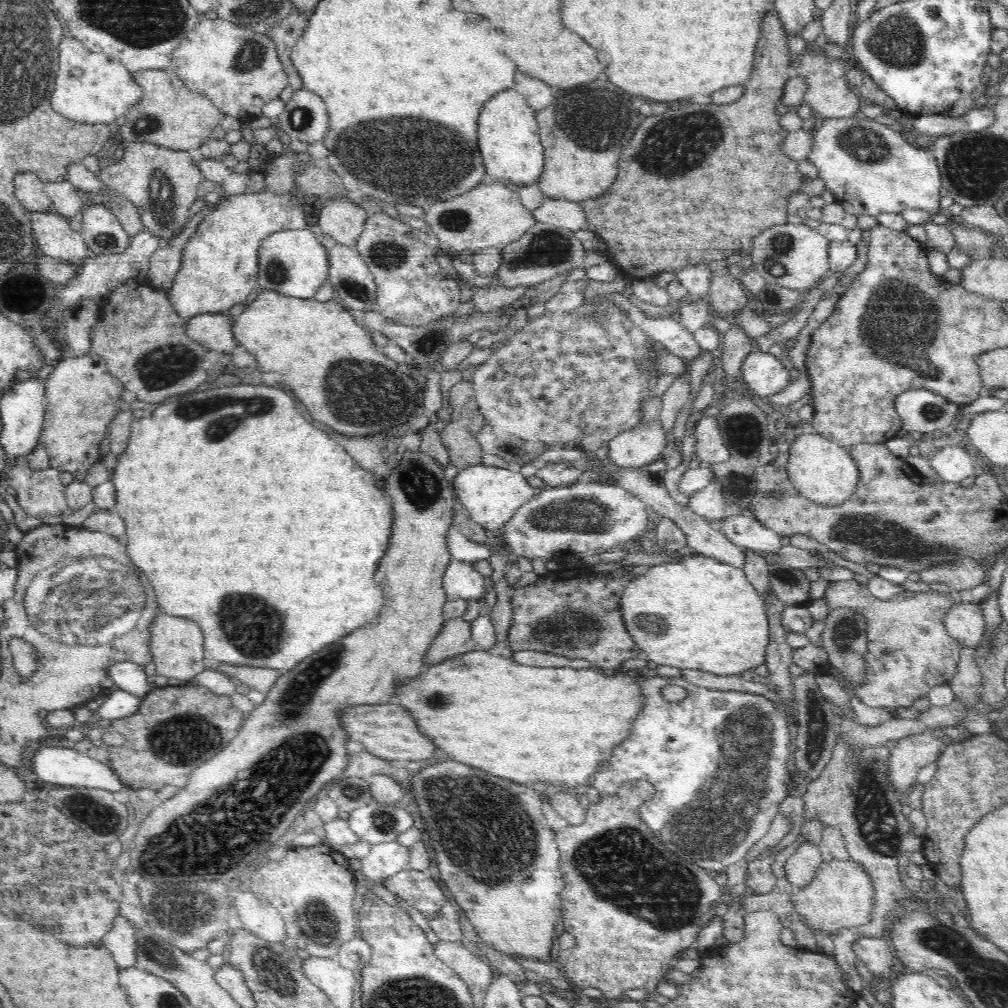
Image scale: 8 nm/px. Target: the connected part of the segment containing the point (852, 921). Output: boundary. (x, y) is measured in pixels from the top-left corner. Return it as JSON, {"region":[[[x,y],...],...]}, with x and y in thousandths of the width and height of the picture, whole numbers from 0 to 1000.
{"region":[[[825,852],[816,855],[810,865],[810,871],[796,882],[789,882],[785,888],[787,901],[806,923],[827,929],[836,921],[855,920],[861,917],[867,900],[866,876],[853,856],[843,852]]]}

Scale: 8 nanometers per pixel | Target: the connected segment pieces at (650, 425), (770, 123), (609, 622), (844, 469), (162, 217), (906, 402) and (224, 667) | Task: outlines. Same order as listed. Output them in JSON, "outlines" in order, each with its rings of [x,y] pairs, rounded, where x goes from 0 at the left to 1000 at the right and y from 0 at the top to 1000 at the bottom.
{"outlines":[[[[654,414],[613,430],[603,438],[603,453],[615,465],[644,461],[658,454],[661,428]]],[[[762,9],[757,18],[754,27],[754,40],[750,44],[749,58],[747,62],[746,73],[737,82],[738,93],[725,101],[724,103],[700,103],[700,105],[692,105],[692,103],[685,103],[677,109],[663,109],[661,113],[655,115],[645,115],[641,117],[635,127],[631,129],[629,137],[625,139],[625,143],[619,147],[617,155],[615,155],[615,175],[609,180],[607,185],[601,190],[585,197],[576,199],[576,205],[579,209],[583,222],[589,222],[589,230],[595,238],[602,243],[602,258],[613,266],[613,270],[623,276],[639,277],[646,276],[656,270],[673,270],[677,266],[693,262],[704,262],[708,258],[716,258],[722,256],[729,251],[736,254],[742,254],[745,249],[746,238],[751,235],[754,230],[762,225],[775,223],[780,221],[782,210],[780,202],[786,191],[794,191],[796,184],[804,181],[803,177],[798,176],[792,168],[790,168],[790,159],[786,159],[785,155],[776,153],[773,149],[774,144],[780,139],[782,130],[773,124],[774,114],[770,112],[770,103],[775,101],[780,80],[786,75],[784,70],[785,53],[782,47],[782,35],[778,31],[778,25],[770,13],[770,9]]],[[[613,565],[605,573],[593,572],[593,569],[597,569],[597,567],[587,566],[581,569],[574,567],[569,573],[556,573],[556,575],[548,573],[548,571],[546,573],[536,571],[529,579],[508,584],[509,611],[503,636],[509,647],[526,645],[566,654],[579,653],[585,657],[587,663],[604,668],[616,666],[616,660],[621,655],[637,651],[635,642],[621,625],[614,600],[619,584],[625,577],[623,567]]],[[[797,431],[785,438],[781,471],[788,484],[798,493],[815,501],[837,498],[847,487],[852,475],[851,461],[847,459],[841,444],[823,438],[813,431]]],[[[125,141],[122,146],[120,159],[101,166],[96,176],[109,190],[130,199],[139,211],[142,228],[156,234],[164,244],[165,238],[177,234],[189,216],[187,208],[197,195],[195,189],[202,177],[186,150],[165,148],[148,141]]],[[[919,385],[895,389],[887,397],[887,404],[897,428],[912,428],[923,434],[930,432],[927,429],[933,431],[942,427],[948,420],[952,405]]],[[[225,658],[214,659],[214,666],[221,668],[228,674],[233,673],[248,684],[254,684],[259,688],[266,688],[272,678],[280,671],[280,666],[248,662],[241,660],[226,660]]]]}

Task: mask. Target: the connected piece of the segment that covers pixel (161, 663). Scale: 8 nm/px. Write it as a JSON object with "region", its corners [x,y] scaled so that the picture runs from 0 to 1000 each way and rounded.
{"region":[[[160,608],[152,613],[148,626],[150,629],[148,646],[151,647],[156,670],[186,677],[203,665],[203,631],[190,614]]]}

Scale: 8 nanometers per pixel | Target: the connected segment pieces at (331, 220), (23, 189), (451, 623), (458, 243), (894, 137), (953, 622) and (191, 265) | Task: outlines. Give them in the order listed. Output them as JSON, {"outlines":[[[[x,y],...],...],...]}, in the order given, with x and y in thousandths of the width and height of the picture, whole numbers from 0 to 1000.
{"outlines":[[[[329,195],[318,202],[315,222],[319,229],[331,234],[335,242],[351,245],[364,216],[365,210],[345,195]]],[[[35,171],[20,172],[14,177],[16,196],[30,210],[45,211],[51,209],[52,199],[44,190],[44,182]]],[[[457,612],[441,616],[438,625],[431,633],[425,643],[421,656],[423,662],[433,661],[443,653],[472,646],[473,639],[469,636],[466,616]]],[[[498,180],[476,183],[454,195],[429,201],[421,209],[419,217],[438,242],[469,252],[490,244],[498,246],[516,236],[532,220],[529,210],[518,202],[515,192],[504,188]]],[[[821,117],[808,128],[801,158],[810,165],[812,177],[840,212],[870,215],[875,210],[894,212],[897,207],[934,209],[932,165],[924,145],[913,147],[899,134],[865,117]]],[[[946,598],[936,611],[936,618],[955,643],[969,642],[978,621],[974,598]]],[[[263,188],[252,192],[244,190],[242,192],[221,195],[220,199],[215,202],[214,208],[210,208],[210,210],[205,212],[204,216],[202,216],[202,218],[196,222],[194,230],[190,232],[188,240],[186,240],[184,247],[182,248],[182,258],[180,260],[179,268],[175,271],[173,280],[171,280],[171,284],[169,284],[168,288],[166,289],[173,308],[182,316],[187,317],[188,315],[193,314],[194,313],[223,310],[226,307],[229,307],[230,304],[238,302],[238,300],[243,300],[244,296],[246,296],[246,294],[252,290],[252,287],[258,288],[258,284],[256,284],[255,281],[256,248],[258,248],[258,242],[260,242],[262,236],[266,236],[268,232],[278,230],[280,228],[300,228],[304,225],[306,225],[306,220],[304,219],[304,210],[302,209],[302,205],[300,205],[300,201],[298,201],[296,198],[294,191],[272,192]]]]}

